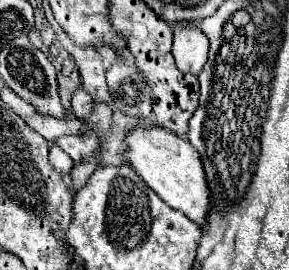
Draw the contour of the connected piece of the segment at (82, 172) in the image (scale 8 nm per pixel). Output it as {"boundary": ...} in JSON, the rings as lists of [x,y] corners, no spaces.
{"boundary":[[[94,158],[94,162],[82,162],[82,164],[74,164],[72,168],[72,192],[76,194],[84,184],[86,180],[90,178],[90,174],[96,170],[98,166],[98,158]]]}

